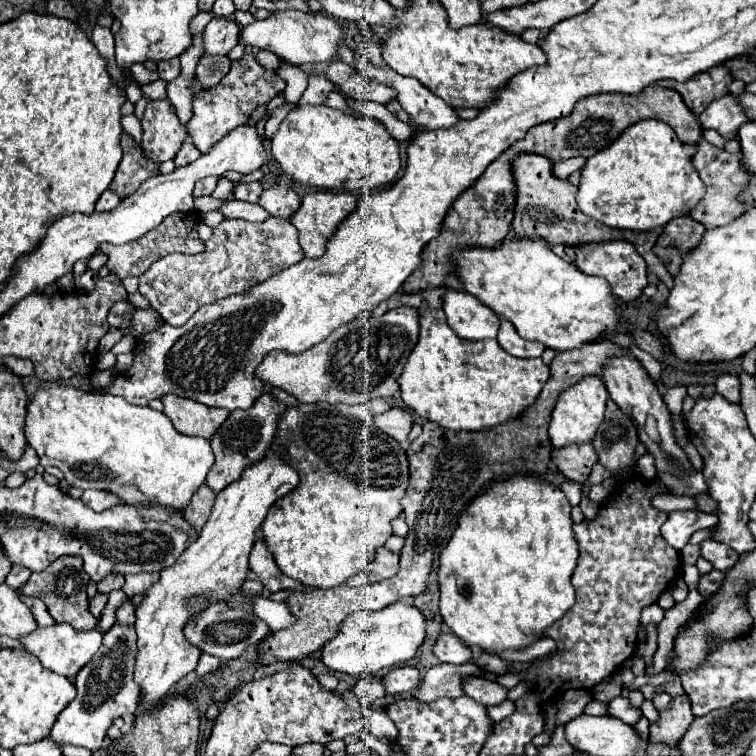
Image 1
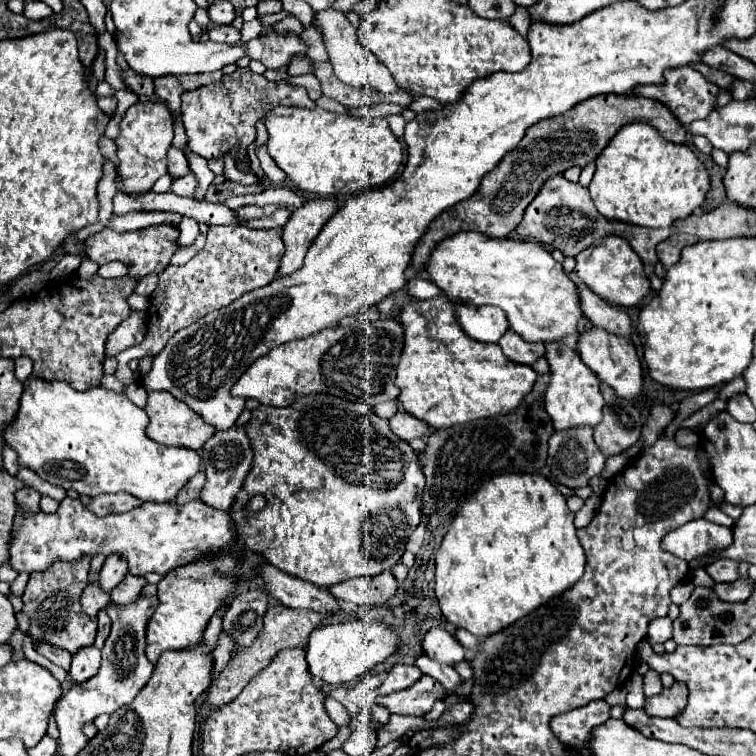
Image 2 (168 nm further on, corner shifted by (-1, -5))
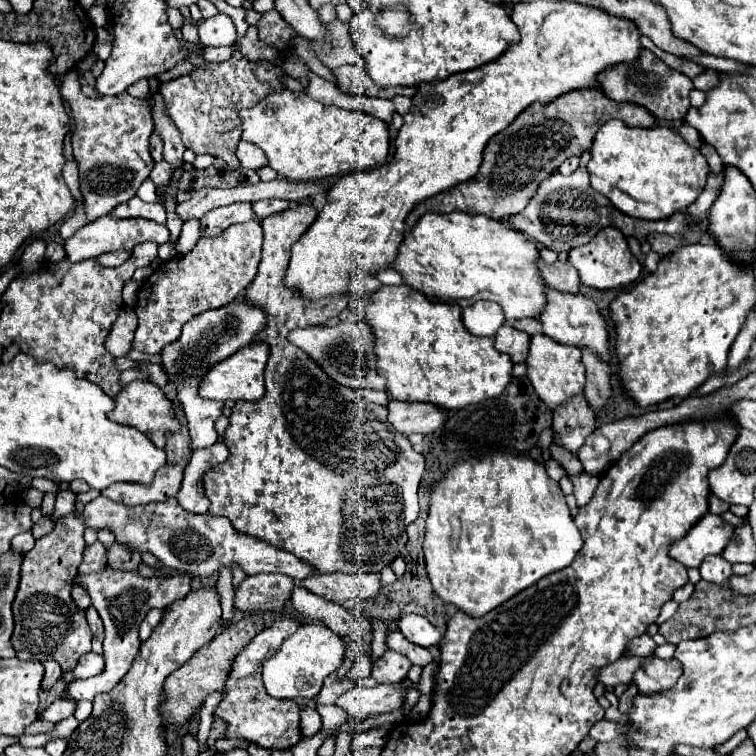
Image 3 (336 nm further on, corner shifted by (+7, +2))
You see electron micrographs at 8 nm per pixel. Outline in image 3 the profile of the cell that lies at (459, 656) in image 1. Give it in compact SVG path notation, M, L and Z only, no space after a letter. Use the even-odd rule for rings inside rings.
M405 615L399 621L399 631L415 645L421 647L431 647L437 645L441 641L441 631L437 627L433 627L425 617L419 615Z

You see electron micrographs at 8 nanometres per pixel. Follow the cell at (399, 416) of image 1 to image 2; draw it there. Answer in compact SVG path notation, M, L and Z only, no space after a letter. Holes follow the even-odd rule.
M403 410L397 412L389 420L389 426L391 426L391 432L405 442L409 442L413 438L423 438L427 434L427 424L423 424L423 420L415 420L415 416L411 416L409 412L403 412Z

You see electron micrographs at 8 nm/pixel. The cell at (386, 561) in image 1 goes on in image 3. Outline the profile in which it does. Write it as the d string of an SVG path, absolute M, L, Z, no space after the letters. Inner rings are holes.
M315 573L299 583L307 591L327 599L335 601L339 605L347 601L365 601L373 595L377 595L381 581L377 573L363 573L363 575L347 575L347 573L335 573L335 575L321 575Z

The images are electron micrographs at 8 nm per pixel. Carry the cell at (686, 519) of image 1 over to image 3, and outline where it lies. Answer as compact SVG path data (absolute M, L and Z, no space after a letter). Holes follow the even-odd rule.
M707 513L691 531L671 547L671 557L685 567L699 567L707 555L721 555L733 535L733 527L719 515Z

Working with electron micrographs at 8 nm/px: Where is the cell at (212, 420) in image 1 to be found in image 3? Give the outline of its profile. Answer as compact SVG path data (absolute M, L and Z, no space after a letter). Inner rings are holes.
M131 381L129 385L125 385L119 395L115 397L115 409L107 413L107 417L115 423L123 423L129 427L139 429L143 435L147 435L155 447L163 449L165 447L165 433L167 429L175 429L175 421L171 421L171 417L167 417L167 397L163 395L163 391L147 381Z

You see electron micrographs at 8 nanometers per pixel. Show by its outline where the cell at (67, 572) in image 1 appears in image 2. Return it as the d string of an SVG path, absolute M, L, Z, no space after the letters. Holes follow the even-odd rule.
M79 558L73 562L55 562L47 572L33 572L29 576L25 594L23 594L23 612L31 618L31 636L33 640L47 640L53 646L69 650L71 654L83 646L91 646L97 634L97 622L81 610L81 594L87 586L89 560Z

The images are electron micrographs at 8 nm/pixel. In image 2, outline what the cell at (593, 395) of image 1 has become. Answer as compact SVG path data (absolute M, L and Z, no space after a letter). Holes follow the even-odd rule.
M547 344L547 362L551 368L551 382L545 392L545 410L553 420L557 432L575 428L575 426L591 426L595 428L601 420L603 396L599 390L599 378L579 360L579 354L567 344Z

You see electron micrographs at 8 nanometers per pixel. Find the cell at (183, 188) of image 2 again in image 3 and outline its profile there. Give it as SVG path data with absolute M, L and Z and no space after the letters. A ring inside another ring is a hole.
M165 161L155 163L155 165L153 165L153 169L151 169L149 179L151 179L157 187L159 187L159 185L163 185L163 183L167 183L167 181L171 179L171 169L169 169L169 165L167 165Z

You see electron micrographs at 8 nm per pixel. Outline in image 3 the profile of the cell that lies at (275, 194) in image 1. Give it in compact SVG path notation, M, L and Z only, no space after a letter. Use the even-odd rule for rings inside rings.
M235 203L235 205L211 209L211 213L205 213L201 217L201 235L203 237L217 237L229 225L247 221L249 211L251 211L249 203Z

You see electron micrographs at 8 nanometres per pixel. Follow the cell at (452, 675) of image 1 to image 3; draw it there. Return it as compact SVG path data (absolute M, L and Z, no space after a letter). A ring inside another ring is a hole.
M355 685L351 691L341 695L335 705L347 711L347 719L351 723L361 723L367 717L397 711L403 703L401 691L405 691L403 685L399 685L399 689L393 685L377 685L373 689Z

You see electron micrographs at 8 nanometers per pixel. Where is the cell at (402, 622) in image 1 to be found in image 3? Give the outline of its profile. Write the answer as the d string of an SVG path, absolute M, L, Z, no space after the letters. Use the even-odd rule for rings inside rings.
M321 623L301 625L291 637L287 637L281 647L263 661L263 683L265 691L275 699L303 701L313 699L323 687L323 677L331 675L345 657L345 641L331 633Z

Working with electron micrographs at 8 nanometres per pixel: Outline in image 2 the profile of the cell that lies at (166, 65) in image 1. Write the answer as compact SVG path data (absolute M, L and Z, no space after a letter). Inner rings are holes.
M159 76L159 78L155 78L155 92L163 100L167 100L171 112L179 112L183 86L181 86L177 76Z

